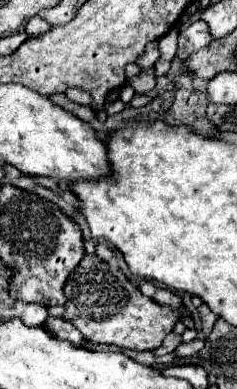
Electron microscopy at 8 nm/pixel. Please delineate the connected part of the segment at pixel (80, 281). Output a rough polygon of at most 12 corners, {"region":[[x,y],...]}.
{"region":[[98,256],[62,318],[96,344],[156,350],[180,314]]}

